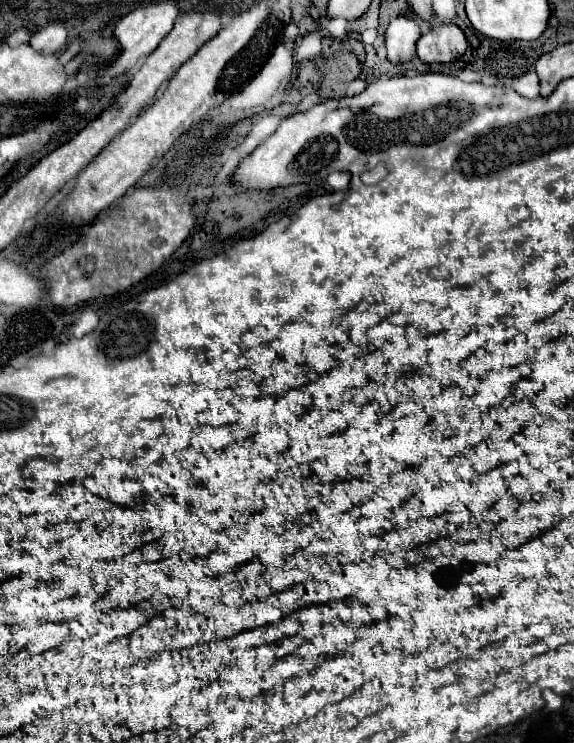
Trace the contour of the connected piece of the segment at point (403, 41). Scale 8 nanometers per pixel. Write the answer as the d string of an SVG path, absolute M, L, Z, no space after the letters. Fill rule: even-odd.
M396 17L386 29L386 51L390 63L408 63L416 57L416 41L420 39L420 27L414 19Z

